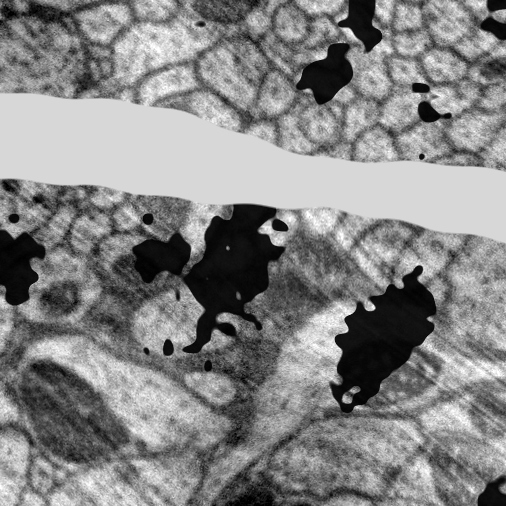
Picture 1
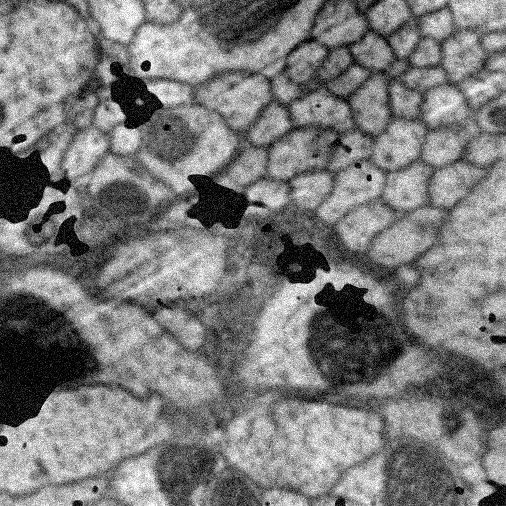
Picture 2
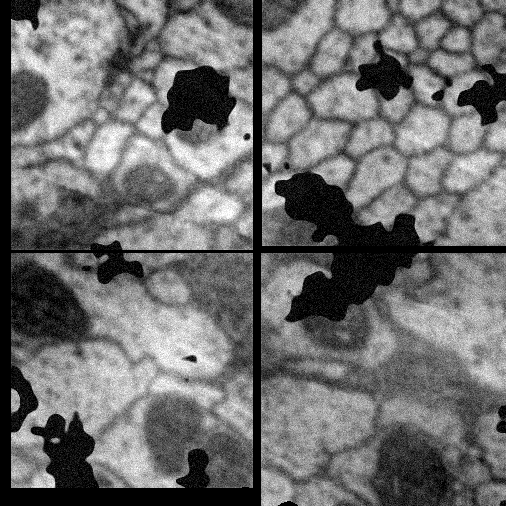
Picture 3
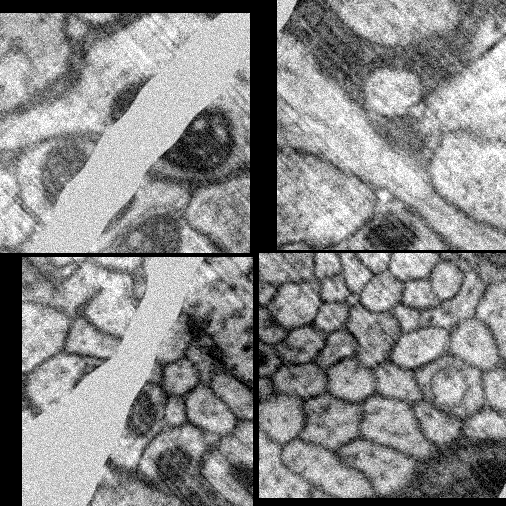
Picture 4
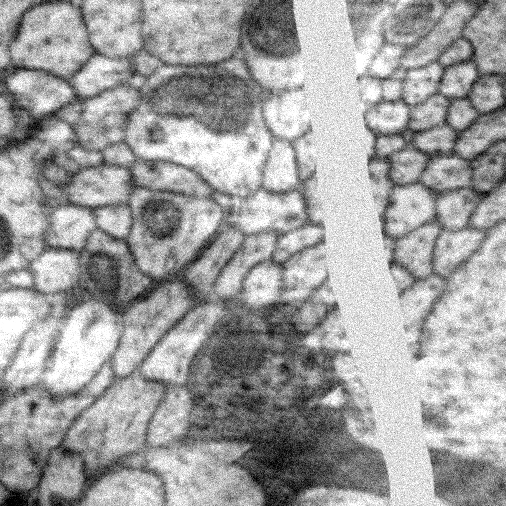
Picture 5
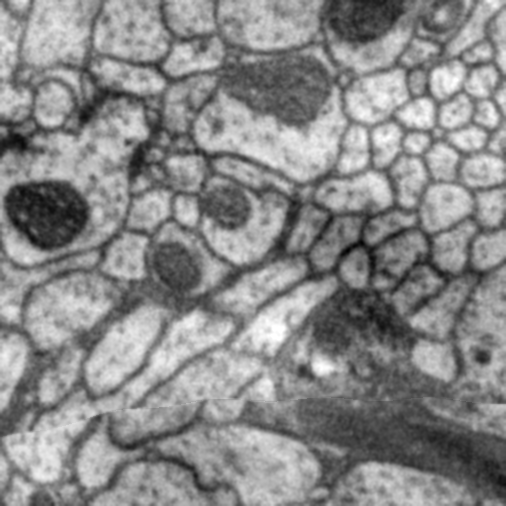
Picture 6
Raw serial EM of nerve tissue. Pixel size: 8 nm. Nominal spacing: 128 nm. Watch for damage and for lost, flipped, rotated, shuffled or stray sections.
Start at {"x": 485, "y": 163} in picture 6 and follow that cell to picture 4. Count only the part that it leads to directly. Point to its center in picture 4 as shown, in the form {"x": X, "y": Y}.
{"x": 304, "y": 345}

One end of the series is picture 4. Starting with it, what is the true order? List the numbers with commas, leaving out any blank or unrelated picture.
4, 1, 2, 3, 6, 5

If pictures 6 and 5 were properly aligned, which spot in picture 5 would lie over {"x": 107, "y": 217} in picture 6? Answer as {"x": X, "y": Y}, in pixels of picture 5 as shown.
{"x": 38, "y": 232}

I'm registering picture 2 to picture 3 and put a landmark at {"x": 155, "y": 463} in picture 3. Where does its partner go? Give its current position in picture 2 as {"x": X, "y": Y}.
{"x": 167, "y": 505}

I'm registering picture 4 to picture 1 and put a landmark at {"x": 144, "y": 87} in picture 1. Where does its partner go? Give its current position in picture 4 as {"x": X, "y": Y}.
{"x": 160, "y": 366}

